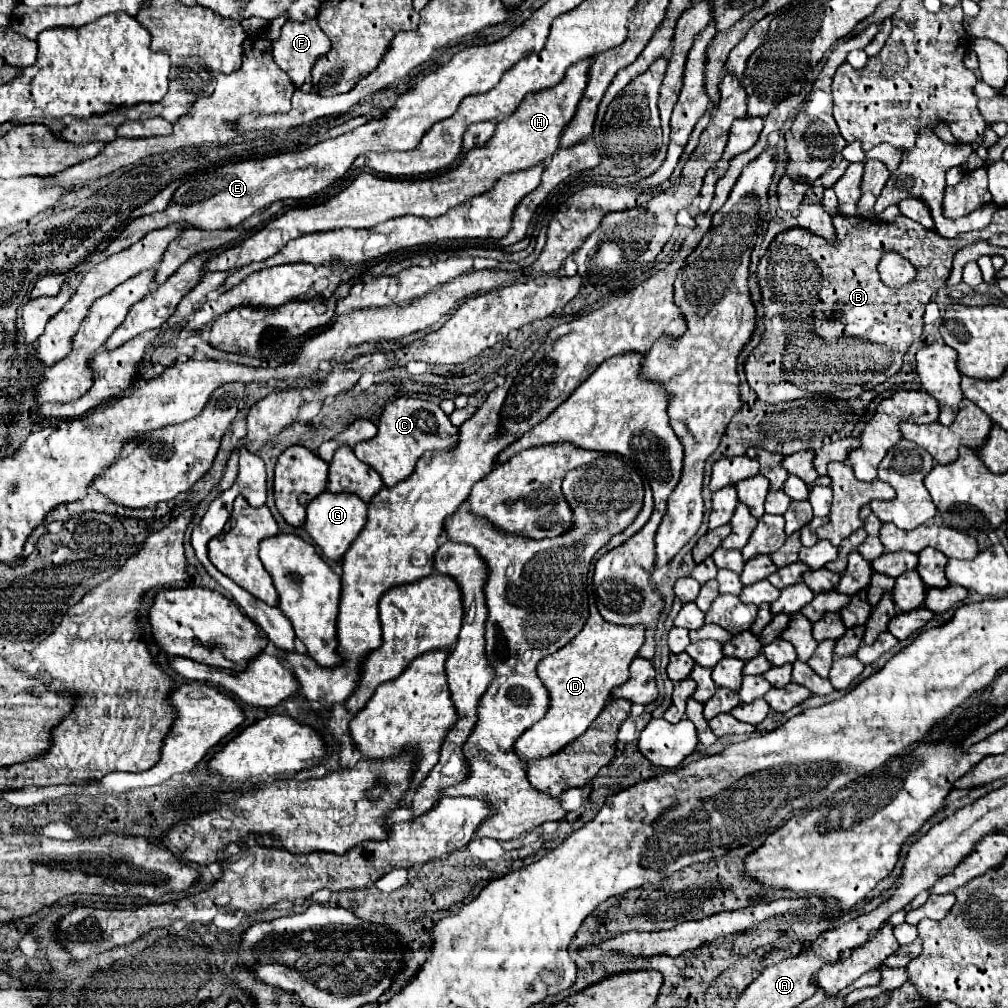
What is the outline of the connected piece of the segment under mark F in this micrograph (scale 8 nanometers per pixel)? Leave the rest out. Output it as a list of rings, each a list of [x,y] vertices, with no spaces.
[[[287,21],[279,41],[273,43],[275,63],[289,75],[295,89],[311,79],[311,69],[319,57],[331,49],[331,41],[319,29],[317,21]]]

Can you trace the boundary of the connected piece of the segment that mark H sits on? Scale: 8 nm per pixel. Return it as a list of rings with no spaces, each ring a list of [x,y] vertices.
[[[591,57],[587,61],[579,61],[579,65],[571,65],[567,69],[567,77],[555,89],[545,89],[543,93],[531,93],[523,105],[519,105],[519,113],[505,117],[497,123],[495,135],[487,145],[471,149],[459,167],[463,167],[463,179],[453,181],[435,181],[431,177],[419,179],[381,179],[371,173],[361,173],[345,191],[325,201],[323,205],[305,207],[305,209],[289,209],[281,217],[271,219],[261,231],[247,237],[237,247],[223,251],[221,255],[211,257],[205,265],[207,271],[233,271],[253,261],[263,261],[273,257],[279,249],[283,249],[291,239],[297,239],[307,233],[317,231],[333,231],[343,227],[365,229],[375,227],[387,219],[401,215],[417,215],[417,217],[439,217],[447,213],[451,207],[469,201],[471,197],[485,193],[491,185],[505,173],[515,173],[529,169],[531,165],[545,163],[559,149],[559,139],[563,129],[575,115],[575,109],[583,97],[583,89],[587,87],[587,69],[591,67]]]

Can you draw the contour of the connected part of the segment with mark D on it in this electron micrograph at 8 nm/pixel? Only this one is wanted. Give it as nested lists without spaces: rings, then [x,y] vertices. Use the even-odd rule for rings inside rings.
[[[591,603],[587,625],[581,629],[575,641],[569,641],[567,647],[559,649],[539,663],[537,673],[551,693],[551,707],[539,723],[535,723],[517,739],[515,753],[525,761],[549,757],[583,735],[609,703],[611,689],[623,685],[629,679],[629,663],[633,657],[637,657],[643,641],[643,625],[627,627],[607,623]]]

